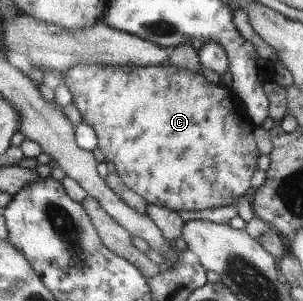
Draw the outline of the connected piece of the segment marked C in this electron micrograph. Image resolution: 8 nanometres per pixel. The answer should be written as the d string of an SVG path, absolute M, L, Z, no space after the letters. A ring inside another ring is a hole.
M167 62L158 66L139 69L124 66L103 66L100 64L75 64L66 71L63 77L64 85L72 94L71 102L76 106L81 120L95 131L97 137L97 148L101 151L106 162L111 162L115 167L115 173L119 175L121 182L145 199L149 204L169 208L169 210L205 210L205 208L219 208L235 204L233 200L239 198L247 188L249 188L249 178L255 170L257 162L257 148L253 142L253 124L246 113L242 99L237 98L235 93L224 85L212 84L207 81L201 73L193 73L187 70L175 69Z

